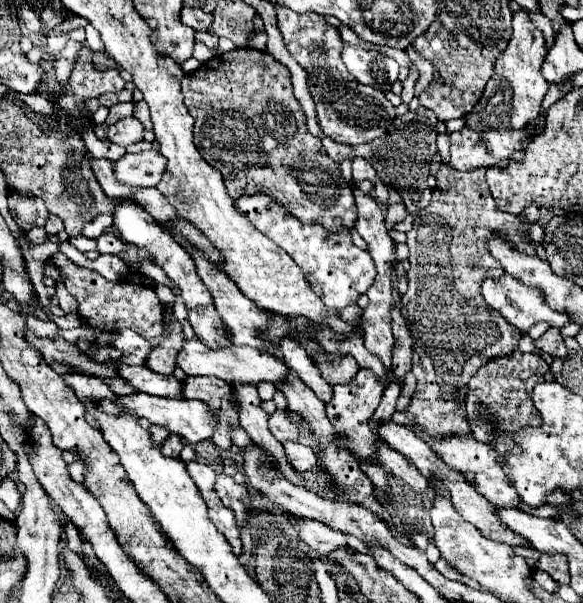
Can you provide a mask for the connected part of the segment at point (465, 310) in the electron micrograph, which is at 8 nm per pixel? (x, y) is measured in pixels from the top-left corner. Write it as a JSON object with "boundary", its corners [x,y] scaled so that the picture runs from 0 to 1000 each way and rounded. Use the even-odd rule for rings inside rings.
{"boundary":[[[758,270],[755,280],[751,280],[751,287],[748,287],[744,294],[748,294],[751,303],[748,303],[748,310],[744,310],[744,317],[741,317],[741,333],[738,333],[738,340],[734,340],[731,347],[724,347],[724,350],[714,353],[714,360],[710,360],[710,376],[707,376],[707,383],[700,386],[696,406],[700,406],[700,413],[703,413],[703,426],[700,426],[700,430],[703,430],[707,446],[700,449],[700,483],[696,483],[696,489],[690,489],[690,496],[686,496],[686,499],[690,499],[690,522],[693,522],[693,529],[696,529],[696,539],[700,539],[703,556],[707,556],[707,562],[710,562],[707,619],[714,622],[714,648],[710,648],[710,655],[707,655],[707,662],[703,662],[696,682],[676,685],[672,695],[676,695],[683,705],[717,701],[717,705],[724,705],[731,715],[738,715],[738,721],[799,721],[799,715],[806,715],[806,708],[803,708],[803,692],[799,692],[803,632],[806,632],[806,629],[816,622],[816,615],[820,615],[827,605],[834,605],[840,595],[875,589],[875,585],[889,575],[889,566],[892,566],[892,559],[895,559],[892,549],[882,549],[882,542],[875,542],[875,536],[868,536],[868,532],[854,522],[854,516],[840,516],[840,509],[834,509],[834,499],[827,496],[827,486],[823,486],[827,463],[837,463],[837,459],[847,459],[847,463],[851,463],[854,456],[864,456],[861,443],[854,443],[854,436],[847,433],[847,426],[840,426],[840,420],[834,416],[834,396],[837,396],[840,383],[858,383],[858,386],[864,386],[864,393],[868,393],[871,400],[878,400],[889,413],[895,413],[895,416],[902,416],[902,420],[909,420],[909,423],[916,423],[919,416],[916,416],[916,410],[913,410],[909,403],[895,400],[895,393],[892,393],[895,386],[906,386],[902,376],[899,376],[882,357],[864,353],[864,350],[858,350],[858,347],[851,343],[851,337],[847,337],[847,330],[844,330],[844,323],[840,323],[837,303],[834,303],[834,284],[792,287],[792,284],[779,284],[768,270]]]}

